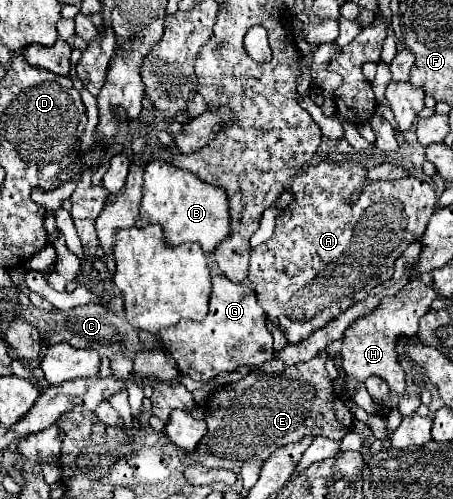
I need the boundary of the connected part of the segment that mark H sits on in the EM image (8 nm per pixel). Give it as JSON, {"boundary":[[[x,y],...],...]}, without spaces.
{"boundary":[[[413,279],[397,295],[383,297],[377,305],[381,309],[357,319],[353,325],[347,327],[341,355],[343,355],[343,367],[347,371],[347,387],[351,393],[369,375],[379,375],[381,379],[385,379],[391,391],[395,391],[397,395],[405,393],[405,371],[399,365],[399,355],[395,351],[395,345],[397,339],[415,335],[413,331],[419,329],[419,319],[431,309],[431,303],[435,299],[437,299],[435,287],[425,285],[421,279]]]}

